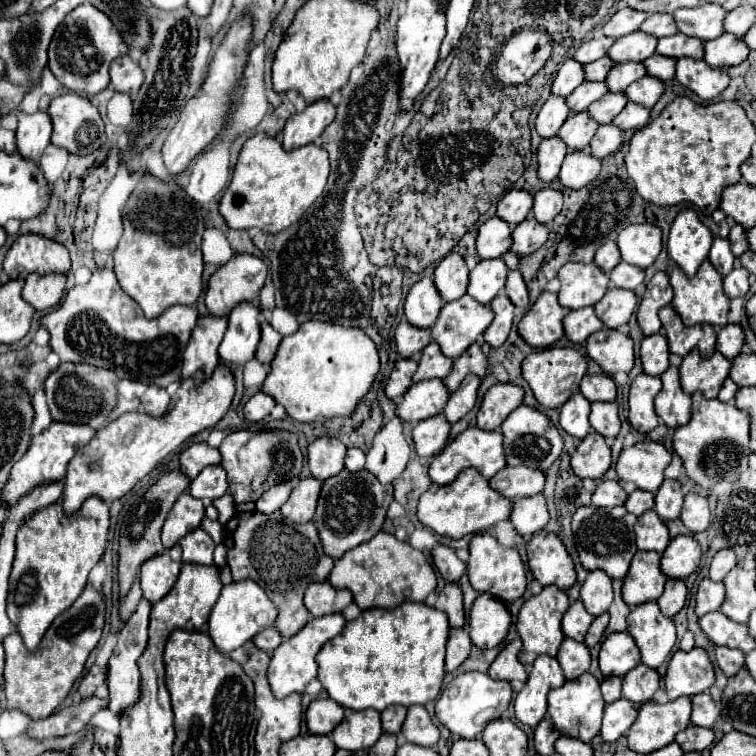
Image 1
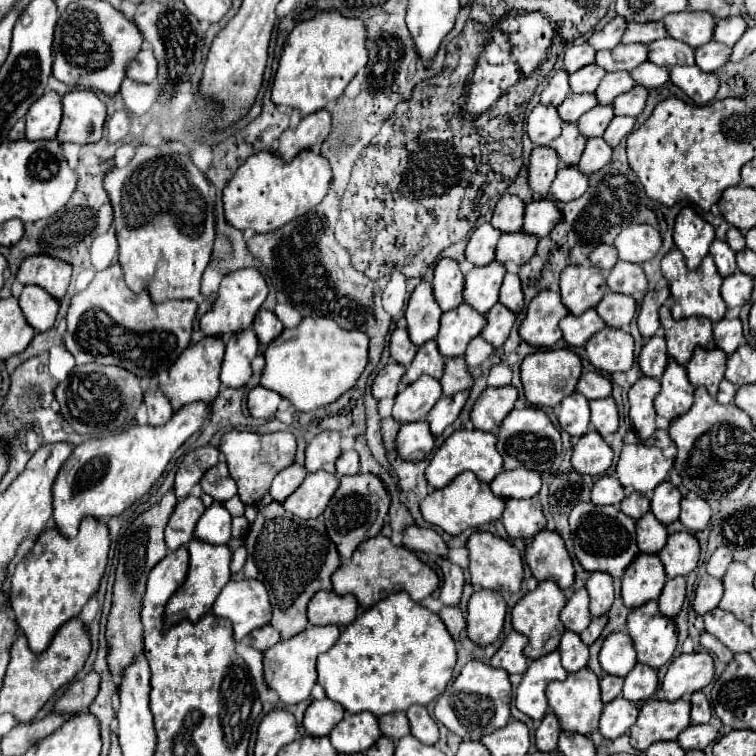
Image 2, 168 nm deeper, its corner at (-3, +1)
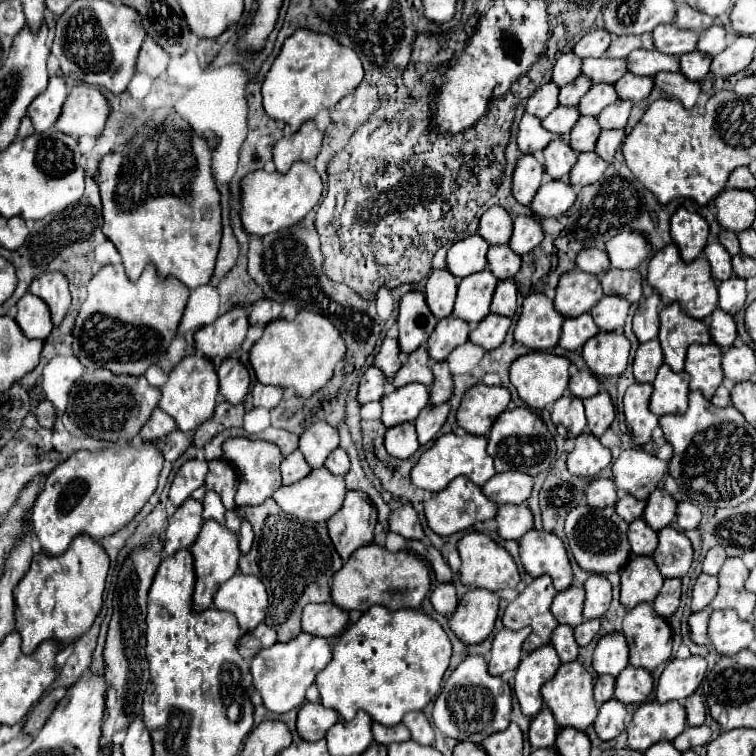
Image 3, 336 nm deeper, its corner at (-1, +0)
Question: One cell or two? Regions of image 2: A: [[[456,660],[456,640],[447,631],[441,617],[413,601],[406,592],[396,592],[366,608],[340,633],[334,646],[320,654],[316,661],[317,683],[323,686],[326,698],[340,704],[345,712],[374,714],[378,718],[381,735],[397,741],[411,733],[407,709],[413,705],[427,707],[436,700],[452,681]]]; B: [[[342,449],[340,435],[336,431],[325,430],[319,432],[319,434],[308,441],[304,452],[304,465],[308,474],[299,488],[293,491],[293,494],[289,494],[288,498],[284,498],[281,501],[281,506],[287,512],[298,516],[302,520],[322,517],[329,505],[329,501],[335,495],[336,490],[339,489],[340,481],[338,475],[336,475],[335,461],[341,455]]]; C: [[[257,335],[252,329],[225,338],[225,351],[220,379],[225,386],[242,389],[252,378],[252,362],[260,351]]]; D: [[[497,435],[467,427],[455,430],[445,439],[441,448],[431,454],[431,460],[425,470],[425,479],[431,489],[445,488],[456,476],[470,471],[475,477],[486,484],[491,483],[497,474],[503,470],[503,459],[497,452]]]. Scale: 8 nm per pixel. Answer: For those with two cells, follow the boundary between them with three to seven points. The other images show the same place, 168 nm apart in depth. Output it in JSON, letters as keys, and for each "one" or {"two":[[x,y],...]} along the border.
{"A":{"two":[[405,712],[388,713],[378,719]]},"B":{"two":[[308,473],[318,469],[335,473]]},"C":"one","D":"one"}

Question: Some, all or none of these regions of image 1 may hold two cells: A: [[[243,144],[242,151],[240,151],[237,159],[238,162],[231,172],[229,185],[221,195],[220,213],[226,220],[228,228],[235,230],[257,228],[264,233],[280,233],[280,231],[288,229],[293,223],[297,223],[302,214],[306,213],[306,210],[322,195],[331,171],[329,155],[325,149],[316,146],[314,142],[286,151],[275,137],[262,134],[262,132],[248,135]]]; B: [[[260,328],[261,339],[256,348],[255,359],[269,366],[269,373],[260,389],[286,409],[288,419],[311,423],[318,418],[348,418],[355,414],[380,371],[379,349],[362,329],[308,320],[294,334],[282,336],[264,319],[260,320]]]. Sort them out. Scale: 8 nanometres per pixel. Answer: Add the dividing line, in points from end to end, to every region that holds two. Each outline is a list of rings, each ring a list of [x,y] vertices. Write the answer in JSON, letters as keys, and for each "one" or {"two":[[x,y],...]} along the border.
{"A":"one","B":{"two":[[283,336],[275,351],[269,365]]}}

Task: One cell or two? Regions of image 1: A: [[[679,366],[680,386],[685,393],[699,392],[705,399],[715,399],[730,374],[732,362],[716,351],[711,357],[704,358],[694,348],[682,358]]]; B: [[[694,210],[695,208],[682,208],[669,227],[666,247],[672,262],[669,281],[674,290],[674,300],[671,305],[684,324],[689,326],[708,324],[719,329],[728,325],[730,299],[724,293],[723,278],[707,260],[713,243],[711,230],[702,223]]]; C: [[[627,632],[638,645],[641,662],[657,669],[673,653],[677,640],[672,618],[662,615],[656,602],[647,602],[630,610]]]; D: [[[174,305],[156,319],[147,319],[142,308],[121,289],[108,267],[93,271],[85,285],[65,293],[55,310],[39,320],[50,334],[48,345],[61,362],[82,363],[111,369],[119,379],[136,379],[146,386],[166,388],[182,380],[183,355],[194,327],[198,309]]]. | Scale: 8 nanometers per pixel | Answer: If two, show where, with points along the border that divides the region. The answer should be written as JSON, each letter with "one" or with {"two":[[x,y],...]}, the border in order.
{"A":"one","B":{"two":[[706,260],[690,277],[677,265],[672,265]]},"C":"one","D":"one"}

